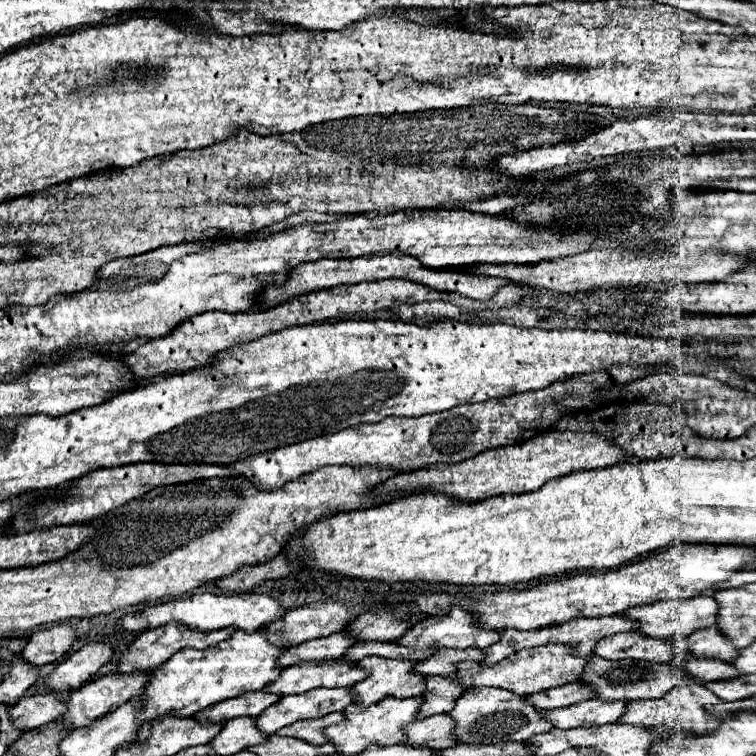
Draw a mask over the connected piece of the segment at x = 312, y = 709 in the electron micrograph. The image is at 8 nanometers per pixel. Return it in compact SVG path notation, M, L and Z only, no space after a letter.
M316 689L304 695L288 695L280 697L278 703L270 705L256 717L256 727L266 735L276 733L278 729L292 725L300 719L316 719L320 715L328 715L332 711L344 711L346 705L352 703L352 695L348 689Z

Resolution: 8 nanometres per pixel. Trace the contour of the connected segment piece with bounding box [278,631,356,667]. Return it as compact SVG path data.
M344 631L328 635L328 637L320 637L320 639L312 639L308 643L302 643L300 647L290 647L286 649L280 659L278 659L278 667L290 667L296 665L300 661L312 661L312 663L324 663L336 657L342 657L348 647L352 647L356 641L350 639L350 635L346 635Z

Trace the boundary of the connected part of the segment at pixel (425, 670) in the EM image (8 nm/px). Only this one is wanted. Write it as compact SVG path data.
M476 647L470 649L440 649L424 661L414 665L414 673L428 677L428 675L450 675L454 673L454 665L460 661L482 661L482 651Z

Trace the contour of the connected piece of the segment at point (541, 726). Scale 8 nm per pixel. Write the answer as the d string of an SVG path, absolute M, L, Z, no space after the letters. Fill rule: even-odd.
M486 687L480 691L468 691L464 695L458 697L454 709L448 713L452 715L454 721L454 729L452 729L452 737L456 739L456 743L508 743L508 741L524 741L530 739L536 733L544 733L550 731L552 725L544 719L542 715L544 711L538 711L534 707L530 707L524 697L512 695L504 689L496 689L496 687Z

